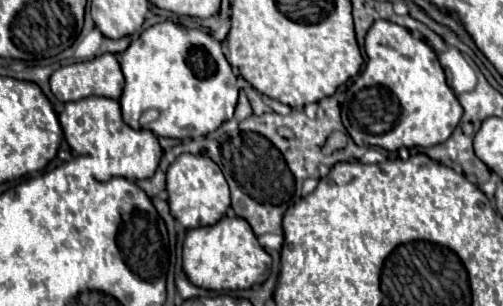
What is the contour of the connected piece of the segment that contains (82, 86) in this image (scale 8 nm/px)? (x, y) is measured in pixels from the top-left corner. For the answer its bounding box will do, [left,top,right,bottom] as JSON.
[50,54,124,102]

